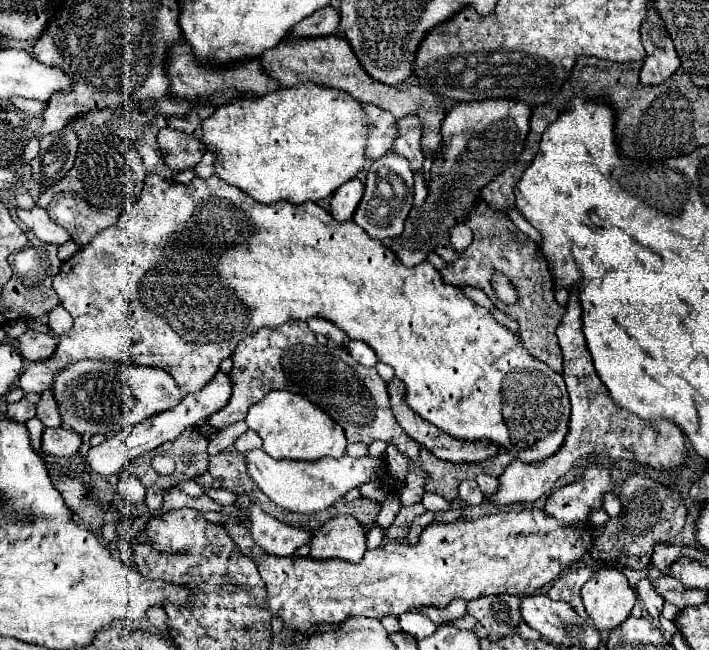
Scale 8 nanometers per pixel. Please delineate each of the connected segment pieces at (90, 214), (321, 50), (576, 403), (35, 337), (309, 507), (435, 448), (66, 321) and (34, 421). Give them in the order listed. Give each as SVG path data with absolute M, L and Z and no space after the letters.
M71 192L55 194L45 210L53 222L61 224L71 234L79 247L87 245L99 230L115 224L121 214L117 206L95 208Z
M333 34L333 36L297 38L297 40L285 38L275 48L265 50L265 54L261 54L259 60L261 60L263 70L271 78L275 78L281 86L313 82L313 84L345 90L359 102L371 103L391 112L397 120L403 116L409 116L409 114L417 114L423 124L423 140L421 140L423 144L421 146L425 152L437 154L437 148L441 144L441 120L445 118L445 104L437 96L429 94L429 92L425 94L425 90L419 86L409 86L407 90L399 90L395 86L387 86L387 84L373 80L361 68L361 64L355 60L353 50L343 36Z
M571 290L567 312L561 318L561 324L555 330L559 338L559 346L563 350L563 378L571 398L571 420L569 420L569 434L565 436L563 446L543 462L525 464L521 460L513 460L503 476L499 478L499 492L489 498L495 504L511 504L511 502L535 502L543 494L551 492L551 486L567 474L581 458L589 456L607 456L613 460L625 458L635 460L639 464L657 464L655 470L677 468L685 460L685 440L677 426L671 426L669 420L657 420L655 426L645 422L635 414L627 414L625 408L613 402L609 390L595 374L595 366L591 360L591 352L587 350L585 336L581 330L581 306L577 292Z
M27 330L19 336L19 352L27 360L47 360L57 348L57 338L53 334L41 334Z
M251 450L247 454L247 470L255 484L267 494L277 506L295 512L319 512L341 500L349 490L359 488L367 482L375 482L385 472L385 460L363 456L363 458L321 458L317 462L297 462L297 460L275 460L263 450Z
M393 380L389 382L389 396L391 396L391 408L393 408L393 414L399 422L399 426L417 442L421 444L423 448L427 448L429 452L433 452L437 458L441 460L447 460L447 462L453 462L453 464L463 464L463 462L481 462L481 460L489 460L489 458L495 458L499 454L499 446L495 442L489 442L489 440L477 440L477 442L469 442L469 440L457 440L449 434L445 434L443 430L439 430L437 426L429 424L427 420L423 420L419 414L415 414L407 404L405 404L405 384L401 384L401 380Z
M57 306L57 308L53 308L53 312L49 314L49 328L57 334L57 336L61 336L61 334L65 334L65 332L69 332L71 330L71 326L73 326L73 320L71 320L71 316L69 316L69 312L65 312L61 306Z
M31 418L31 420L27 420L27 428L29 428L29 434L31 434L31 446L33 446L33 450L37 454L41 454L43 452L41 450L41 434L43 434L45 426L41 424L39 418Z

